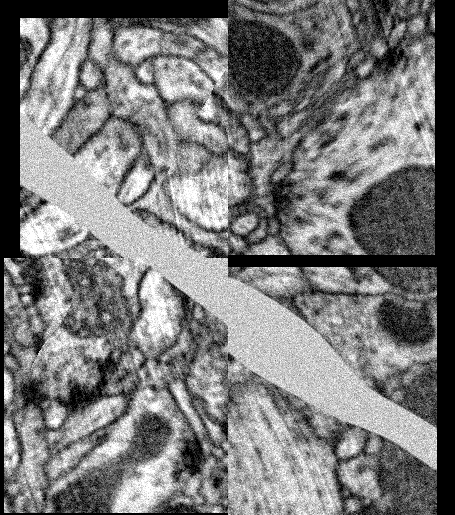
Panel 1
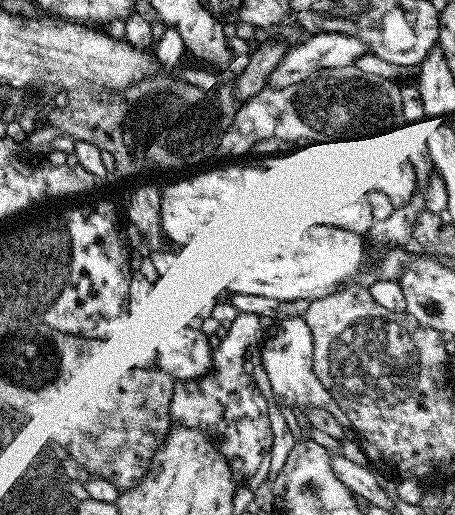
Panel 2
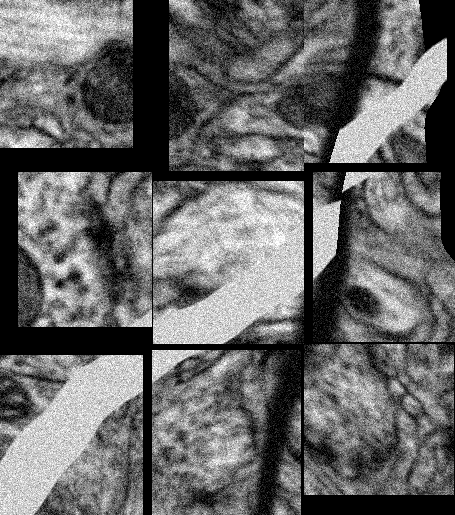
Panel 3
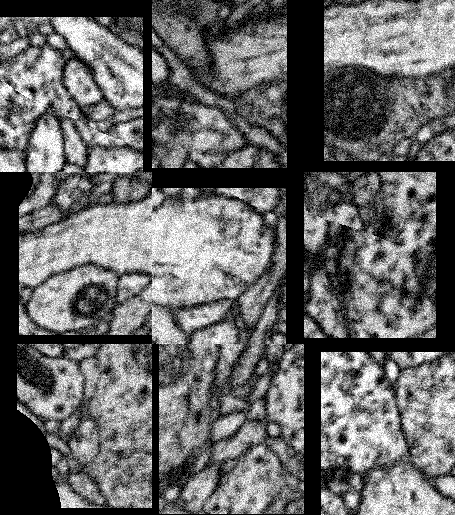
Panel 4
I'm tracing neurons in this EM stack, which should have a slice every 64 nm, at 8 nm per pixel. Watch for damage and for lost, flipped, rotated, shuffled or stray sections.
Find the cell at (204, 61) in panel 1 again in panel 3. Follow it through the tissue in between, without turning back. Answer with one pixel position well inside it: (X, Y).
(253, 149)

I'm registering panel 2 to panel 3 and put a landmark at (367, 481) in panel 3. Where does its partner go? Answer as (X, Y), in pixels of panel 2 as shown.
(429, 507)

